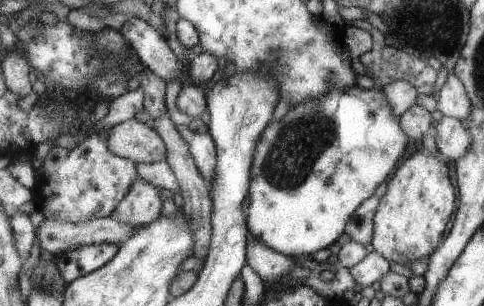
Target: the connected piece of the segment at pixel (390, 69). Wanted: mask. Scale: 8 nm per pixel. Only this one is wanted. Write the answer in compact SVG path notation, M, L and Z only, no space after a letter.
M385 45L383 49L367 51L361 55L360 61L377 85L386 87L391 82L407 80L413 82L423 95L434 95L437 69L429 66L419 55Z

